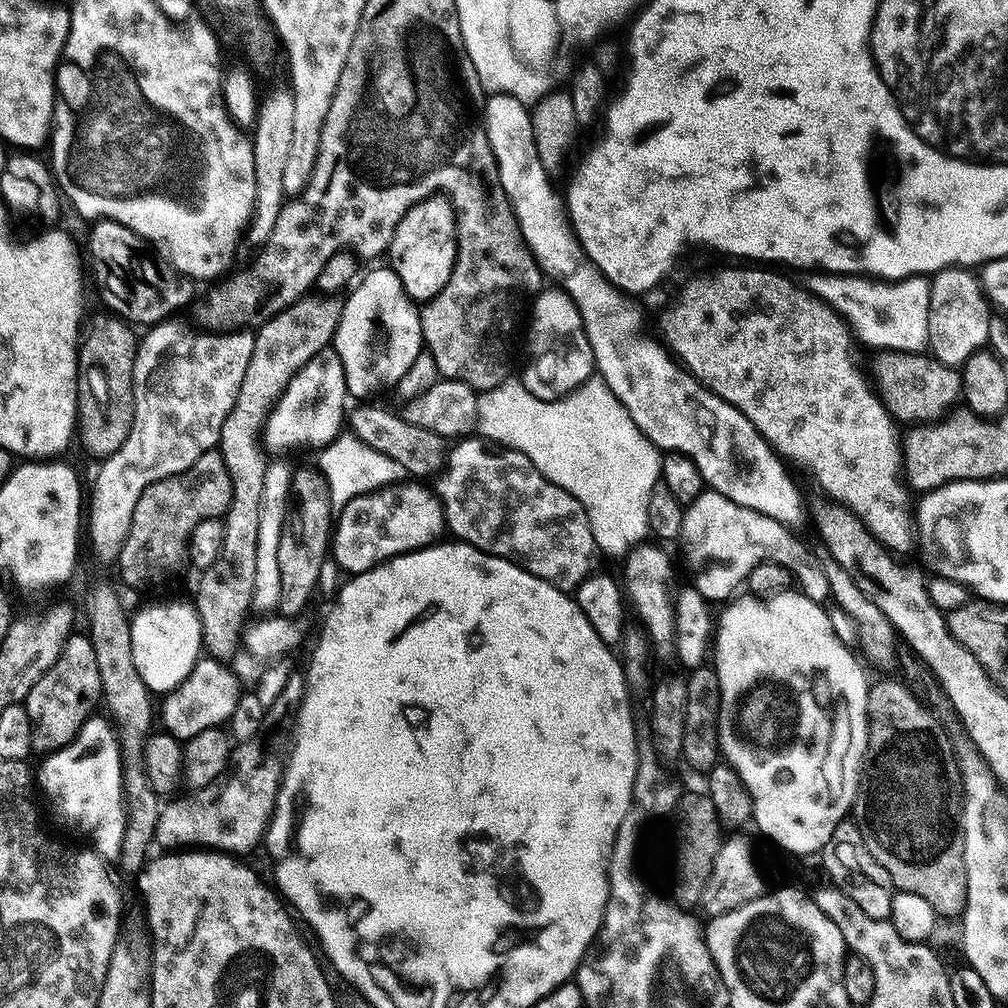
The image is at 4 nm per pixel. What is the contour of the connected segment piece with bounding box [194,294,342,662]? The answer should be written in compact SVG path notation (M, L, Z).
M309 294L302 300L295 300L277 316L265 319L265 324L255 329L254 354L250 354L250 362L246 362L246 374L242 386L238 386L234 410L230 410L226 422L222 422L218 451L226 462L226 470L230 470L232 501L222 517L224 537L220 556L199 573L200 589L194 597L204 631L203 651L217 660L231 661L236 648L238 652L240 633L246 622L244 616L252 608L254 569L258 559L258 514L262 510L262 485L269 462L262 443L264 424L290 378L294 378L318 350L335 341L341 307L341 301L335 297Z

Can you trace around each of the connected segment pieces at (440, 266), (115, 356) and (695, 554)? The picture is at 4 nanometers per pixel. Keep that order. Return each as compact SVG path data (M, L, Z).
M437 194L409 208L402 222L398 222L394 230L394 238L388 243L386 260L392 272L398 276L398 282L404 287L404 293L413 302L432 300L436 295L439 297L450 282L450 274L454 270L456 261L456 214L451 203Z
M115 314L96 316L92 325L87 325L78 348L78 368L76 378L76 415L78 417L78 440L94 456L107 458L126 442L126 434L130 434L130 426L134 422L134 394L132 393L132 371L138 343L137 333L133 325Z
M707 489L692 504L685 507L682 530L680 531L679 543L682 546L686 564L692 572L692 586L698 589L699 593L707 598L709 602L724 599L724 601L727 601L736 594L734 593L736 588L739 585L741 587L747 581L750 570L754 566L772 561L791 570L792 577L804 596L816 603L825 603L829 599L827 569L822 562L821 564L818 562L809 548L791 532L793 531L787 525L778 522L776 519L758 514L757 511L750 510L749 507L738 506L732 499L726 498L725 495Z

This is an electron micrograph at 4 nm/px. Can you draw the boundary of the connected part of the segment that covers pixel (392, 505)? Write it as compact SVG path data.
M401 482L399 484L392 484L389 488L380 488L377 492L369 492L367 496L359 496L350 502L346 502L344 508L339 509L338 515L334 520L334 531L330 537L330 556L342 571L348 572L344 574L355 574L358 572L368 572L376 564L384 564L387 560L393 560L395 556L403 556L405 552L414 552L418 548L429 547L441 539L440 535L445 535L446 525L444 522L444 508L440 505L440 500L437 499L435 493L428 487L423 488L423 483L420 482Z

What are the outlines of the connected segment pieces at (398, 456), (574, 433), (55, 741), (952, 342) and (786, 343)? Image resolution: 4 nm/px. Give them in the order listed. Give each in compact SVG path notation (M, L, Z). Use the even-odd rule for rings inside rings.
M360 402L356 409L349 411L346 424L351 435L357 436L366 446L378 450L378 454L386 454L394 462L404 467L405 473L412 478L431 477L443 467L446 459L445 437L434 434L430 430L422 430L422 426L414 426L403 415L387 412L379 408L376 402Z
M509 378L479 393L476 401L479 435L493 445L526 454L526 458L530 458L530 462L534 462L536 469L547 480L554 482L554 486L562 486L566 494L578 498L581 506L588 511L590 530L596 539L597 549L603 555L605 552L608 556L623 558L635 544L645 543L649 535L650 494L661 483L662 452L650 443L638 426L634 426L634 418L630 418L626 406L614 398L604 380L590 378L568 396L561 396L559 400L543 400L526 390L523 379Z
M69 635L54 666L50 666L50 670L46 670L46 674L42 674L38 682L34 682L30 694L22 702L26 714L30 714L33 753L57 752L62 746L69 744L101 703L102 678L98 678L94 646L88 641L87 635L76 635Z
M943 268L931 277L931 281L928 348L935 359L959 369L987 345L994 312L984 296L980 277L975 271L967 268Z
M736 266L740 268L720 268L709 276L696 276L684 284L684 289L676 296L676 301L660 316L660 328L664 331L663 343L669 352L683 367L692 373L695 380L709 388L715 396L734 406L762 434L762 438L777 456L789 465L797 464L804 472L809 472L816 479L816 484L829 496L829 501L852 512L868 529L870 535L893 553L908 552L914 544L914 496L906 483L904 450L901 433L896 433L897 421L888 412L887 405L868 385L860 364L856 361L858 340L848 321L834 311L822 298L818 298L807 287L795 284L788 275L768 266Z

